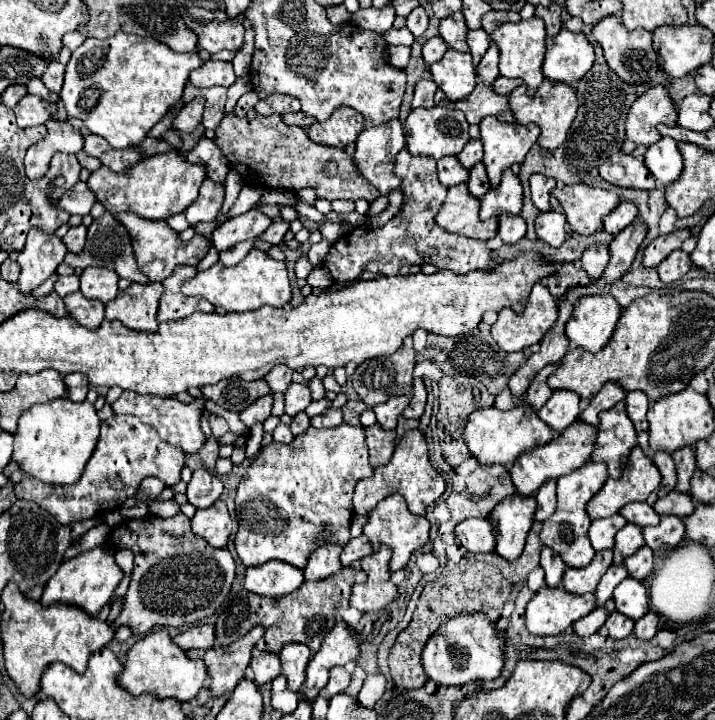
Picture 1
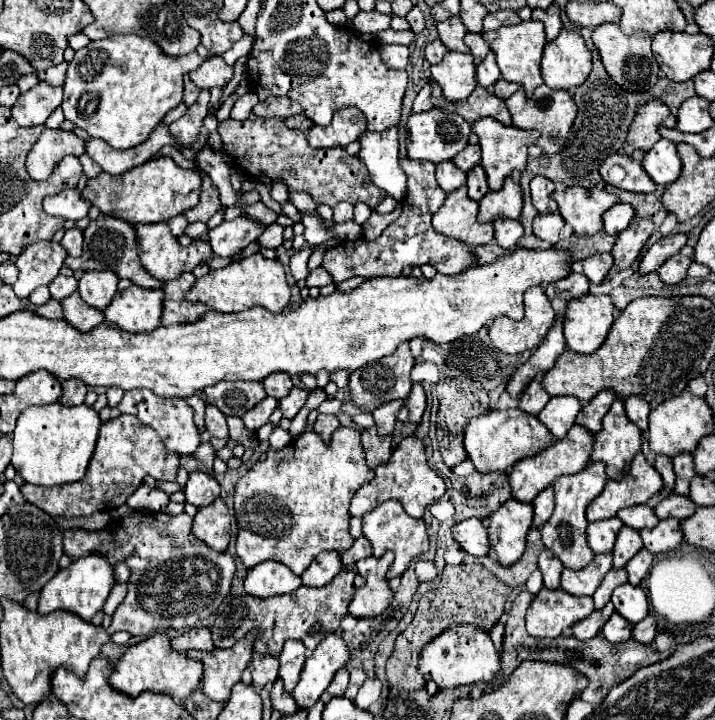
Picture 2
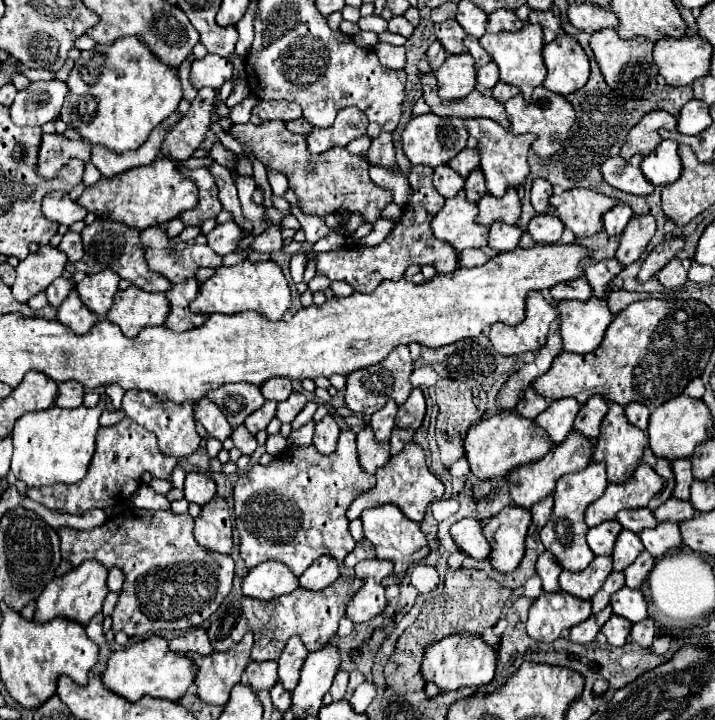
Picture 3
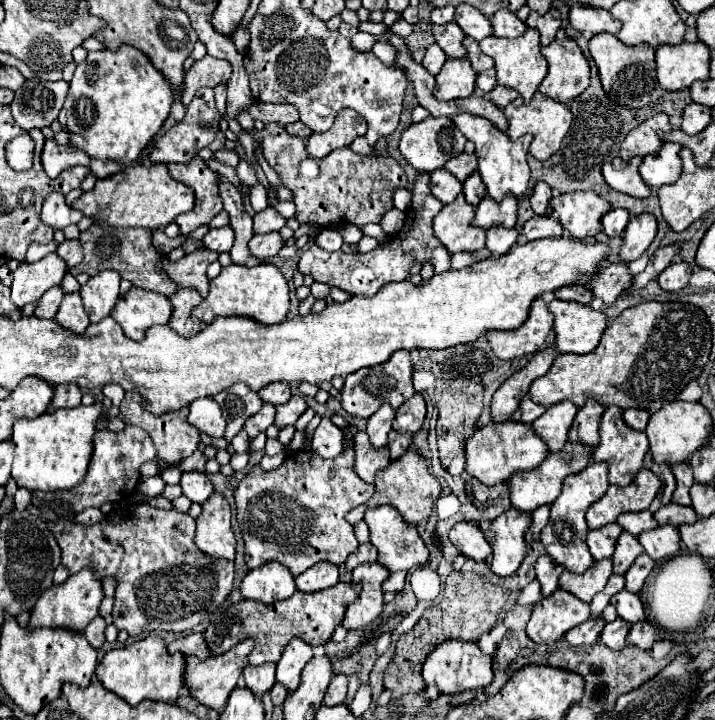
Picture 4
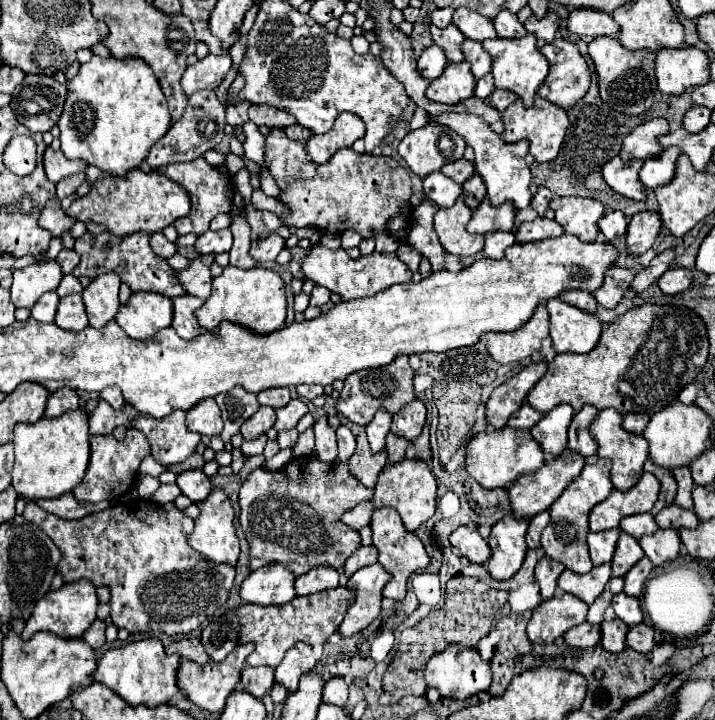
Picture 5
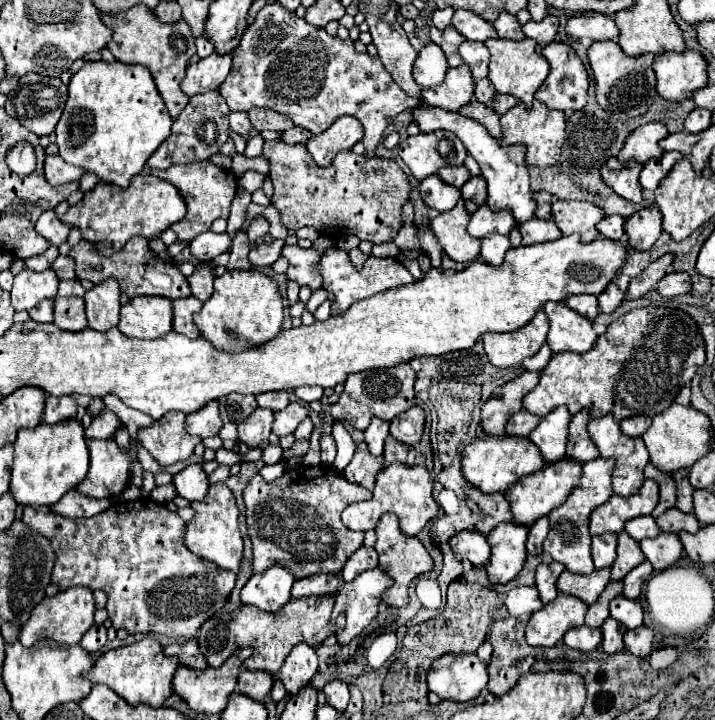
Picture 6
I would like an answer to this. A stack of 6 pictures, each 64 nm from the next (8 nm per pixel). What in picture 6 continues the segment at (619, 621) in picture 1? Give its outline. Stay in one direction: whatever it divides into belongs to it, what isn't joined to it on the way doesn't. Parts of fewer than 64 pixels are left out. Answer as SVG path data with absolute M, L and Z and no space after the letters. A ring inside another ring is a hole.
M608 618L608 620L604 622L604 626L602 626L602 636L604 636L602 648L604 648L604 652L616 654L616 652L624 650L624 632L626 632L626 630L628 630L628 628L624 628L624 624L620 624L620 622L614 620L614 618Z

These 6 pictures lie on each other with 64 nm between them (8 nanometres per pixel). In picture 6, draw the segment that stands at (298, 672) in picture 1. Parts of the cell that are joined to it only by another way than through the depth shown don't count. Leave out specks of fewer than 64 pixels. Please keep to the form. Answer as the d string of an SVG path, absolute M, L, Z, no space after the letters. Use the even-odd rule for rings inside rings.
M296 644L286 656L282 668L278 670L278 680L290 694L296 694L304 684L312 680L318 670L316 650L308 644Z

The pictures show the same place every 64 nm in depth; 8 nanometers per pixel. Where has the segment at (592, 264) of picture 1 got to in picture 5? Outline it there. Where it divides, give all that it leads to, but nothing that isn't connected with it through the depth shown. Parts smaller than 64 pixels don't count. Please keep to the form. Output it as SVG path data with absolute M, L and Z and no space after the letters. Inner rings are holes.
M610 266L604 276L602 286L594 292L598 304L604 308L614 308L622 300L624 292L630 288L632 278L634 278L632 270L620 268L620 266Z

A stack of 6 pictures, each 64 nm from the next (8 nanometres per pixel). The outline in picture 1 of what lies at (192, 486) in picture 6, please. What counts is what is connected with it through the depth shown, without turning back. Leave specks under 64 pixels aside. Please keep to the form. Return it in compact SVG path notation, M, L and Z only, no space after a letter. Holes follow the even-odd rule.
M194 470L186 492L188 502L194 508L208 508L212 502L220 498L220 494L222 494L220 478L212 476L208 470Z

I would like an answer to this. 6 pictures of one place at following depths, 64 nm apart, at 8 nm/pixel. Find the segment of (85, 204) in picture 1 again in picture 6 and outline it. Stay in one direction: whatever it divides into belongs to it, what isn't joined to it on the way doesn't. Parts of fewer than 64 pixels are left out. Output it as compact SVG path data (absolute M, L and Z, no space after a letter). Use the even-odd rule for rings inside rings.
M46 210L36 222L36 232L46 236L54 246L60 246L68 238L68 230L70 226L64 224L54 210Z

